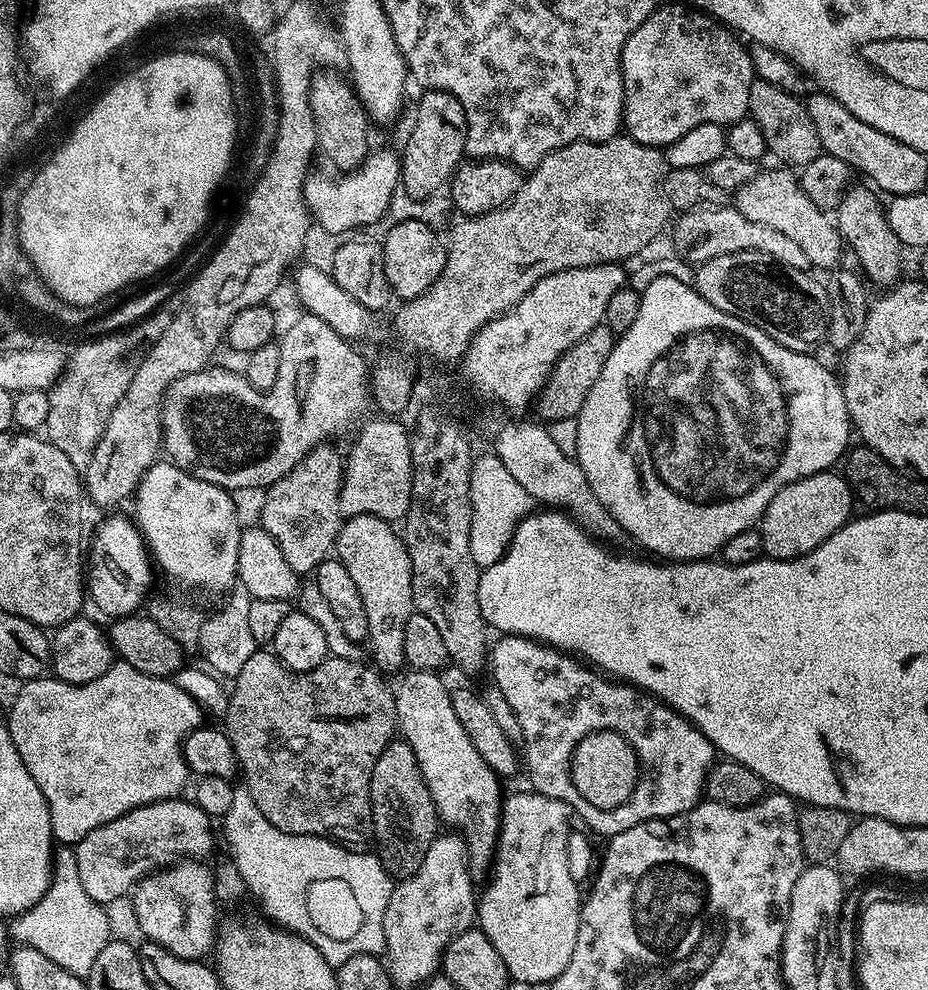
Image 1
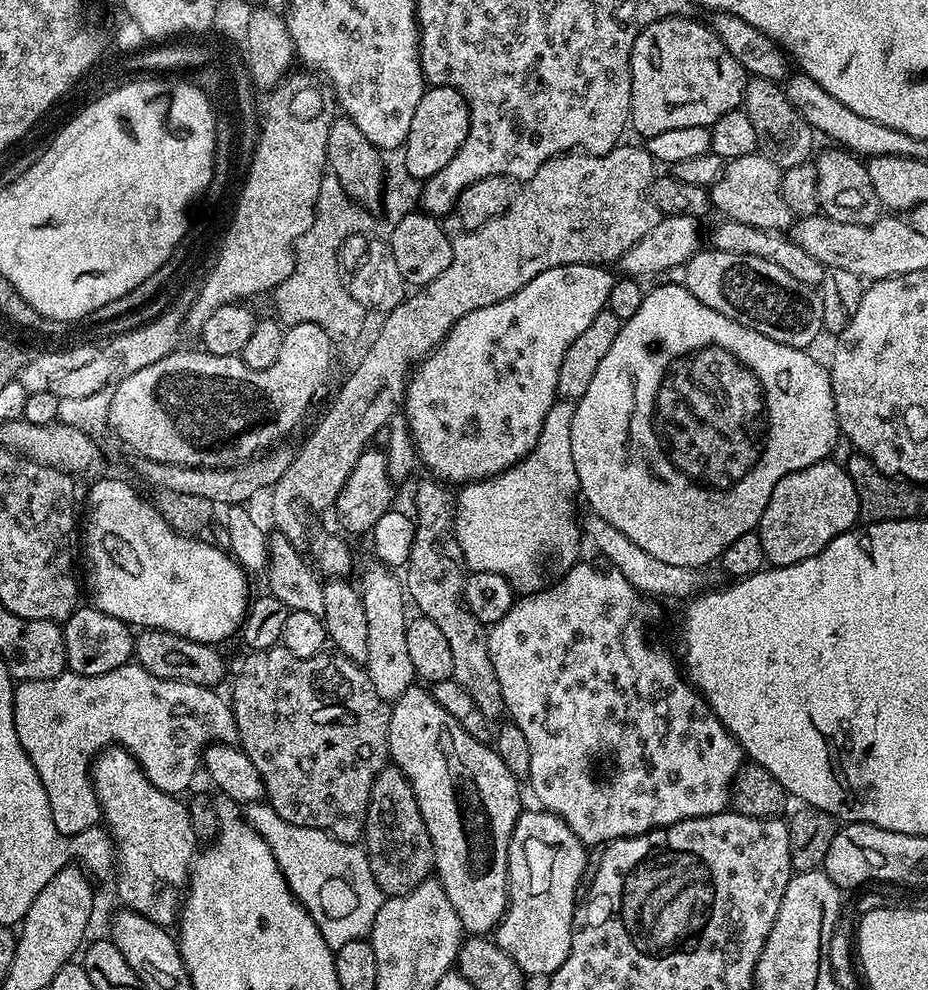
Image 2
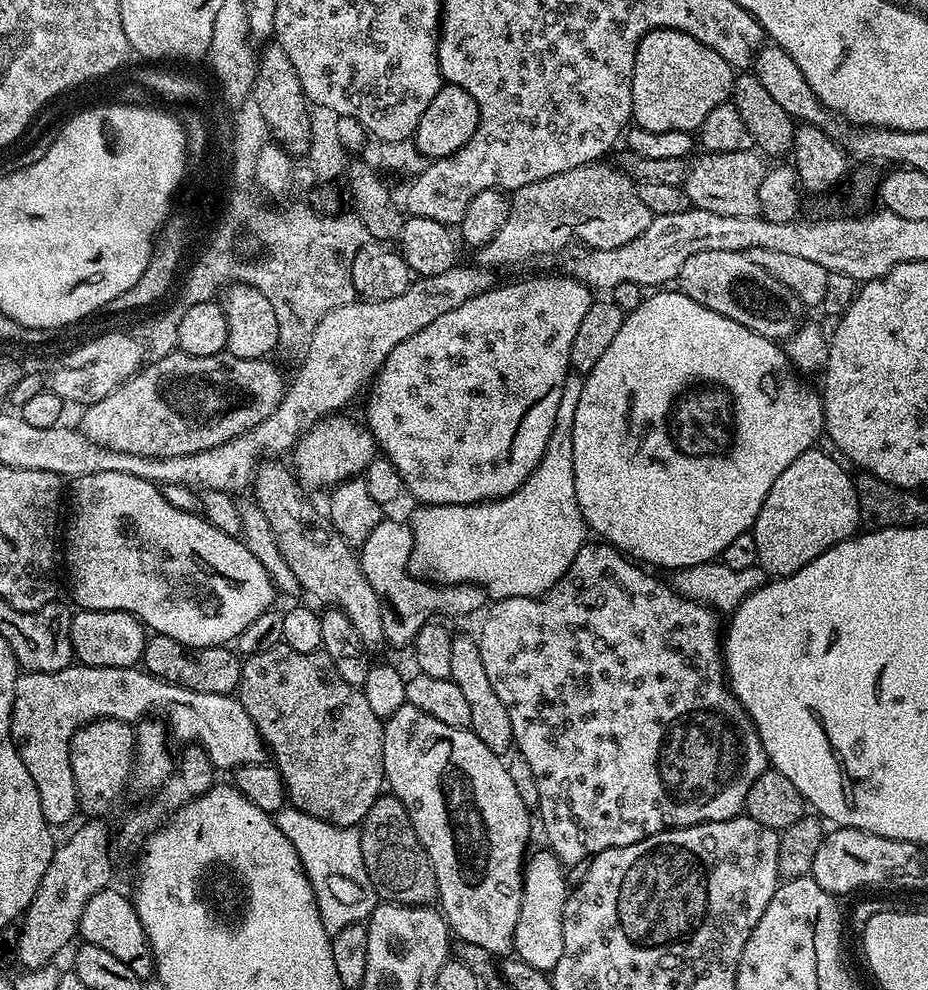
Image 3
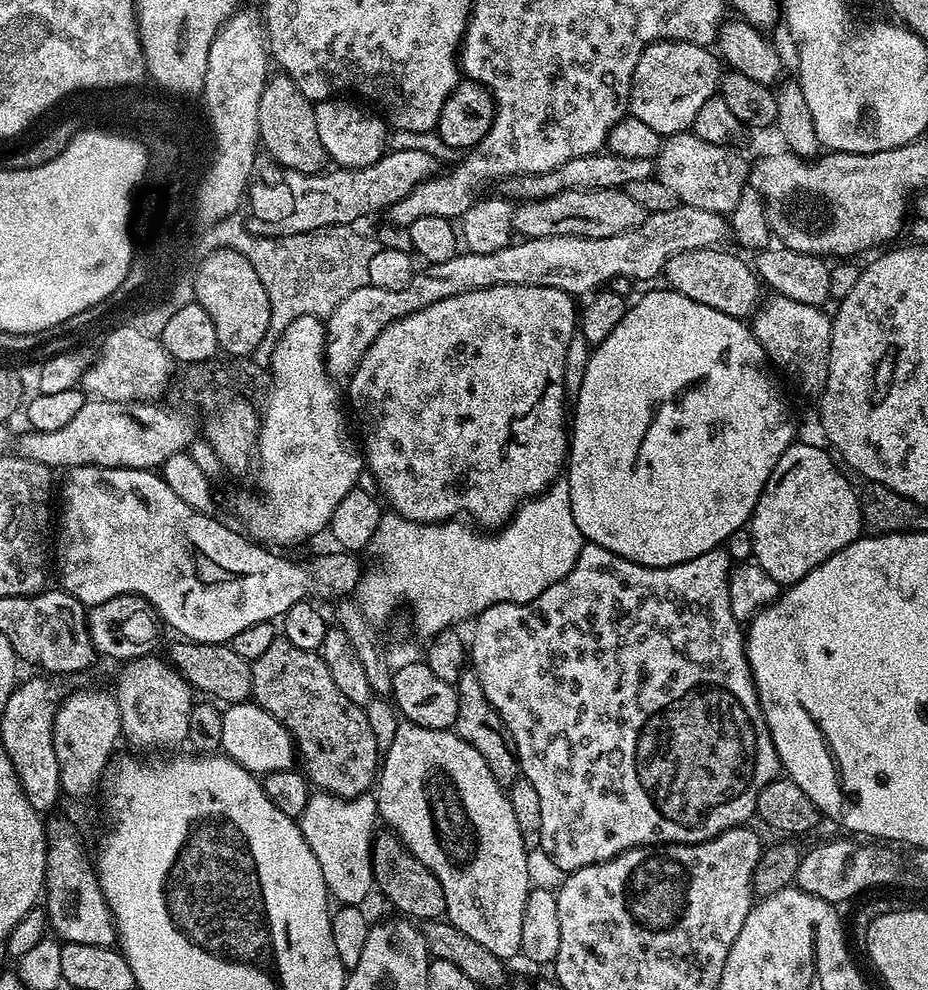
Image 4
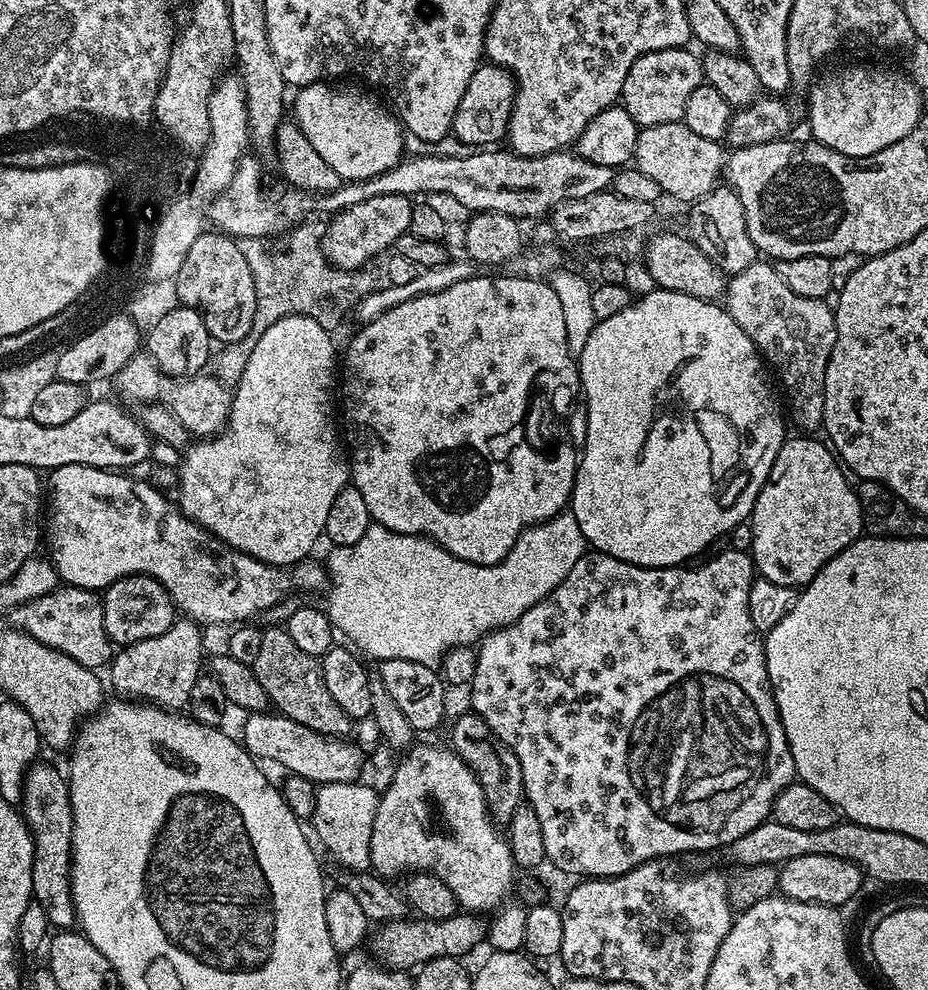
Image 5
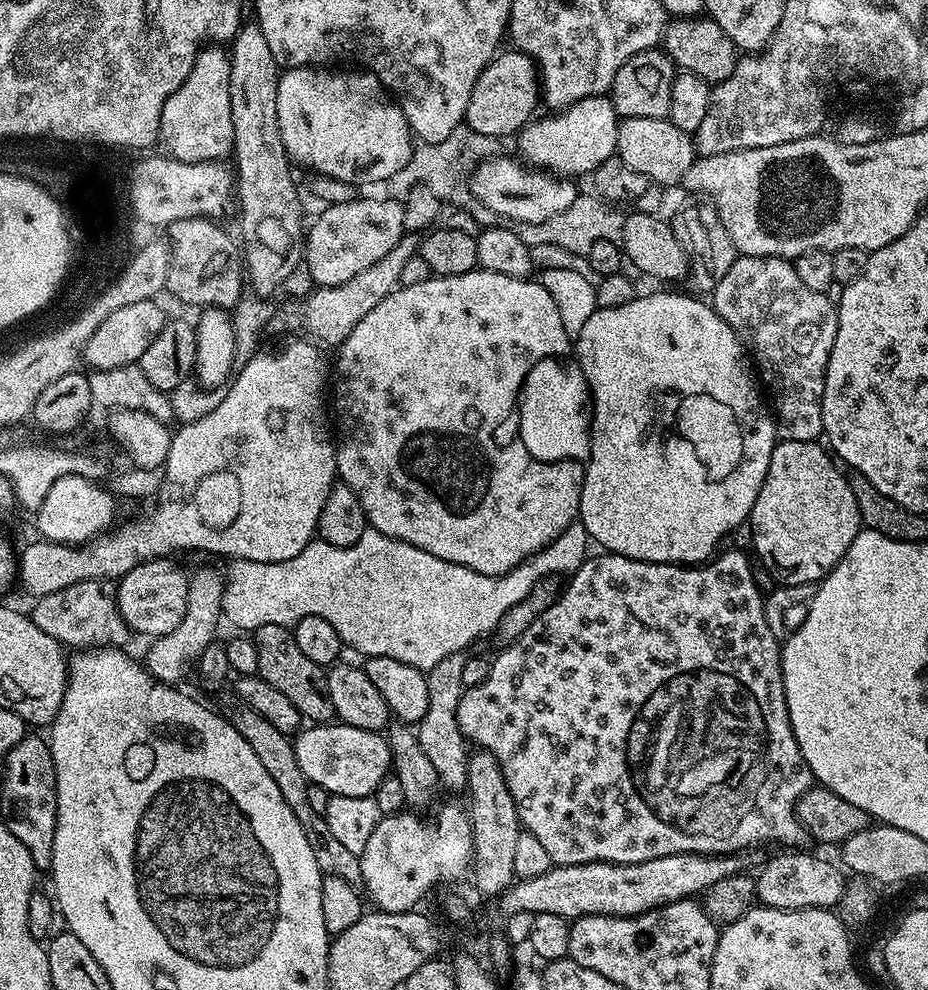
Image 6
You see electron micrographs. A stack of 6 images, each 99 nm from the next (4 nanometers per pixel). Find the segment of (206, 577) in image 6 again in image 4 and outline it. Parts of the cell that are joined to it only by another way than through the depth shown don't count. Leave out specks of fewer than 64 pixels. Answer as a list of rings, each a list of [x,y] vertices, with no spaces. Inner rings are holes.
[[[151,654],[137,656],[123,665],[116,680],[114,695],[120,711],[120,731],[123,739],[138,751],[147,748],[172,748],[188,739],[194,689],[180,677],[167,659]]]

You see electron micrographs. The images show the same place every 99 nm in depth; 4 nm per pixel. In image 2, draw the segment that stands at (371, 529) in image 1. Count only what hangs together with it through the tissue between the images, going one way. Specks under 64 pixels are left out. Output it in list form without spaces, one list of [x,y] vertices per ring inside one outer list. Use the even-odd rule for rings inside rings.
[[[369,558],[360,568],[358,587],[362,606],[366,606],[366,626],[368,627],[368,677],[374,682],[374,690],[383,700],[394,702],[408,688],[413,687],[416,671],[410,663],[410,653],[406,647],[406,626],[410,619],[409,613],[404,613],[406,605],[406,588],[401,577],[391,567],[380,560]]]

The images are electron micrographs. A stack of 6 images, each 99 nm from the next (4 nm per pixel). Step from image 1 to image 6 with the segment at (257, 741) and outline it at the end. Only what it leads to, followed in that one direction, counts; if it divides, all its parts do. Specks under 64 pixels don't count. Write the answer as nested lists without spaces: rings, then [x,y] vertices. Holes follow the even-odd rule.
[[[267,624],[255,629],[254,639],[258,646],[258,675],[274,690],[282,690],[290,702],[294,702],[297,713],[308,722],[328,722],[334,713],[330,694],[328,693],[328,677],[321,665],[310,662],[302,650],[298,650],[298,642],[294,642],[292,628]]]

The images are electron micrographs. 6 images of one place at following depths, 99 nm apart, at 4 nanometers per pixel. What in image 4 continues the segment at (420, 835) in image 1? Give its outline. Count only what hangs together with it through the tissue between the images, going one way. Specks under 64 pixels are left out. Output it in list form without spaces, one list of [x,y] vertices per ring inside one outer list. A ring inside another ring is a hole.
[[[380,830],[375,833],[372,841],[372,879],[379,895],[391,902],[401,917],[416,922],[439,920],[448,911],[442,882],[438,882],[434,873],[409,853],[395,831]]]

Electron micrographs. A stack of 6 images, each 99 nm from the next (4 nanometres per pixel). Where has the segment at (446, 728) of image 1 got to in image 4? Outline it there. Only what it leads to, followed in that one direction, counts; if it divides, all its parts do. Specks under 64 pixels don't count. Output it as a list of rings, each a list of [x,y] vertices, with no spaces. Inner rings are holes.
[[[401,722],[398,726],[398,734],[394,734],[394,742],[390,742],[390,750],[382,753],[382,763],[378,769],[378,779],[374,785],[374,795],[376,797],[376,810],[381,821],[384,820],[389,829],[395,831],[396,835],[404,841],[408,847],[409,853],[415,856],[418,862],[422,862],[442,882],[442,890],[446,894],[446,906],[448,911],[446,919],[462,934],[474,938],[474,942],[486,946],[490,954],[494,954],[502,961],[511,961],[511,956],[519,957],[521,955],[520,947],[522,946],[522,913],[526,911],[526,898],[530,891],[528,884],[528,856],[530,849],[525,846],[522,838],[522,830],[518,828],[518,818],[514,816],[514,806],[510,804],[510,798],[506,791],[505,785],[500,784],[490,774],[490,766],[486,766],[486,758],[470,746],[462,737],[456,735],[452,730],[430,730],[417,724]]]

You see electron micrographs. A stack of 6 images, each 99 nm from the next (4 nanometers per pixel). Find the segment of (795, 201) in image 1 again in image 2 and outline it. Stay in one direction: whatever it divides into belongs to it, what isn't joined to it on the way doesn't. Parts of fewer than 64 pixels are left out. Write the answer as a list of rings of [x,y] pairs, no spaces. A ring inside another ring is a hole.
[[[759,151],[751,152],[749,156],[729,160],[724,165],[724,175],[719,176],[711,186],[712,208],[715,211],[720,211],[719,215],[721,217],[733,220],[734,222],[746,222],[746,226],[758,226],[759,228],[767,228],[769,230],[791,229],[794,223],[794,214],[790,210],[790,206],[786,206],[786,202],[780,193],[781,175],[781,168],[774,162],[770,162],[770,158],[761,156]]]

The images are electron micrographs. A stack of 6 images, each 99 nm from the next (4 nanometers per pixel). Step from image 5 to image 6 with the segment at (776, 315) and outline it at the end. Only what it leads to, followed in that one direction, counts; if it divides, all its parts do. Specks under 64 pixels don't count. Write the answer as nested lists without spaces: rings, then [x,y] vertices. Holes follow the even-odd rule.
[[[743,254],[737,255],[734,266],[730,266],[730,270],[726,270],[726,274],[722,274],[722,282],[718,282],[716,288],[710,294],[712,309],[732,327],[734,334],[750,353],[751,359],[754,361],[755,371],[758,373],[766,392],[766,387],[768,387],[769,393],[767,392],[767,395],[770,397],[770,404],[774,409],[776,434],[780,440],[811,440],[816,442],[821,439],[824,430],[824,423],[822,422],[822,394],[824,393],[826,366],[830,362],[830,350],[834,346],[834,338],[838,334],[837,305],[833,301],[831,304],[828,299],[829,297],[825,293],[815,292],[803,285],[802,280],[798,278],[796,265],[791,259],[783,256],[745,256]]]

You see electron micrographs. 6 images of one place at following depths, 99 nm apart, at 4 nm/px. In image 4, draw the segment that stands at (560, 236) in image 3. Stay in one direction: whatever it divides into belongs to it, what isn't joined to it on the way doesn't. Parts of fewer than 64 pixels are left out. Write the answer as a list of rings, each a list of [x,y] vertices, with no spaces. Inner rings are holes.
[[[570,190],[547,196],[541,200],[526,200],[515,205],[514,226],[524,238],[543,236],[585,236],[610,238],[614,234],[629,232],[644,221],[645,213],[626,190]]]

